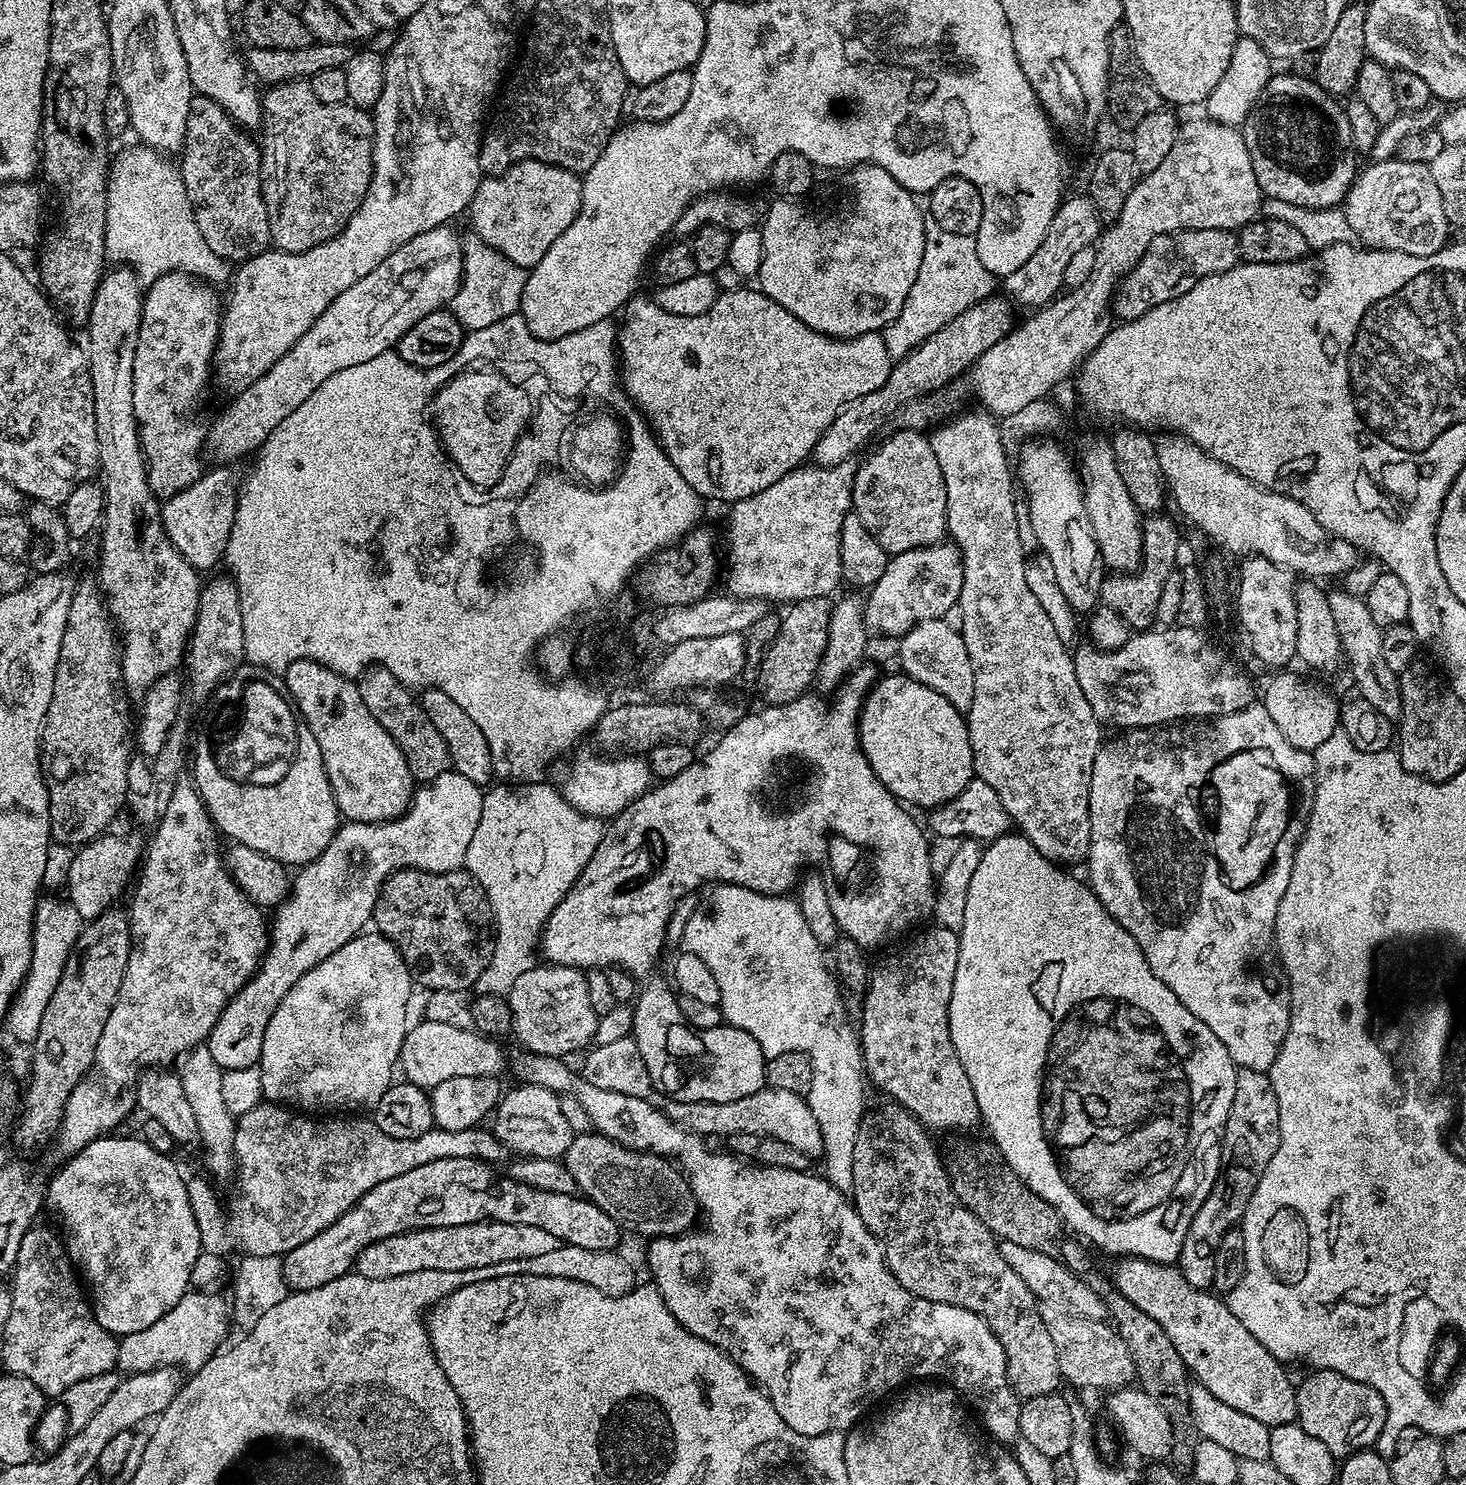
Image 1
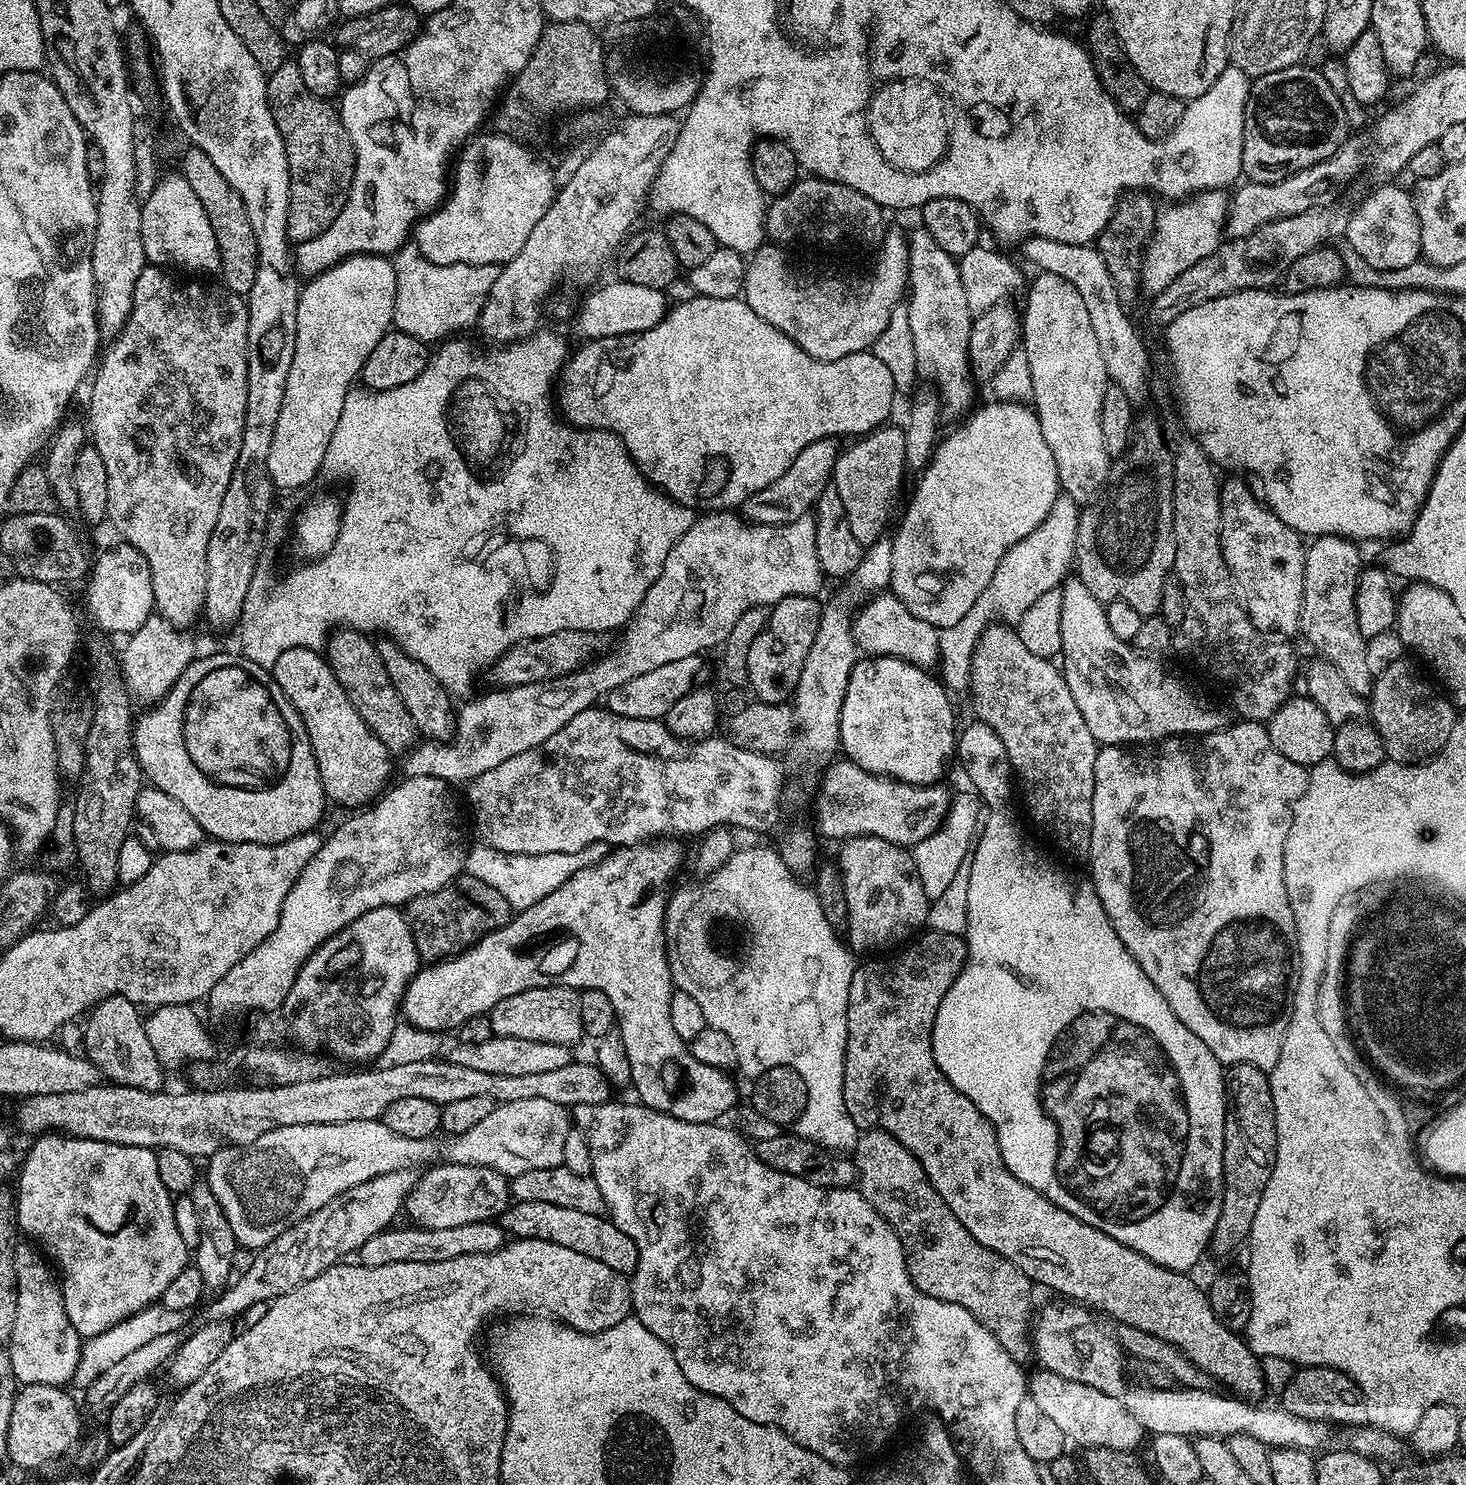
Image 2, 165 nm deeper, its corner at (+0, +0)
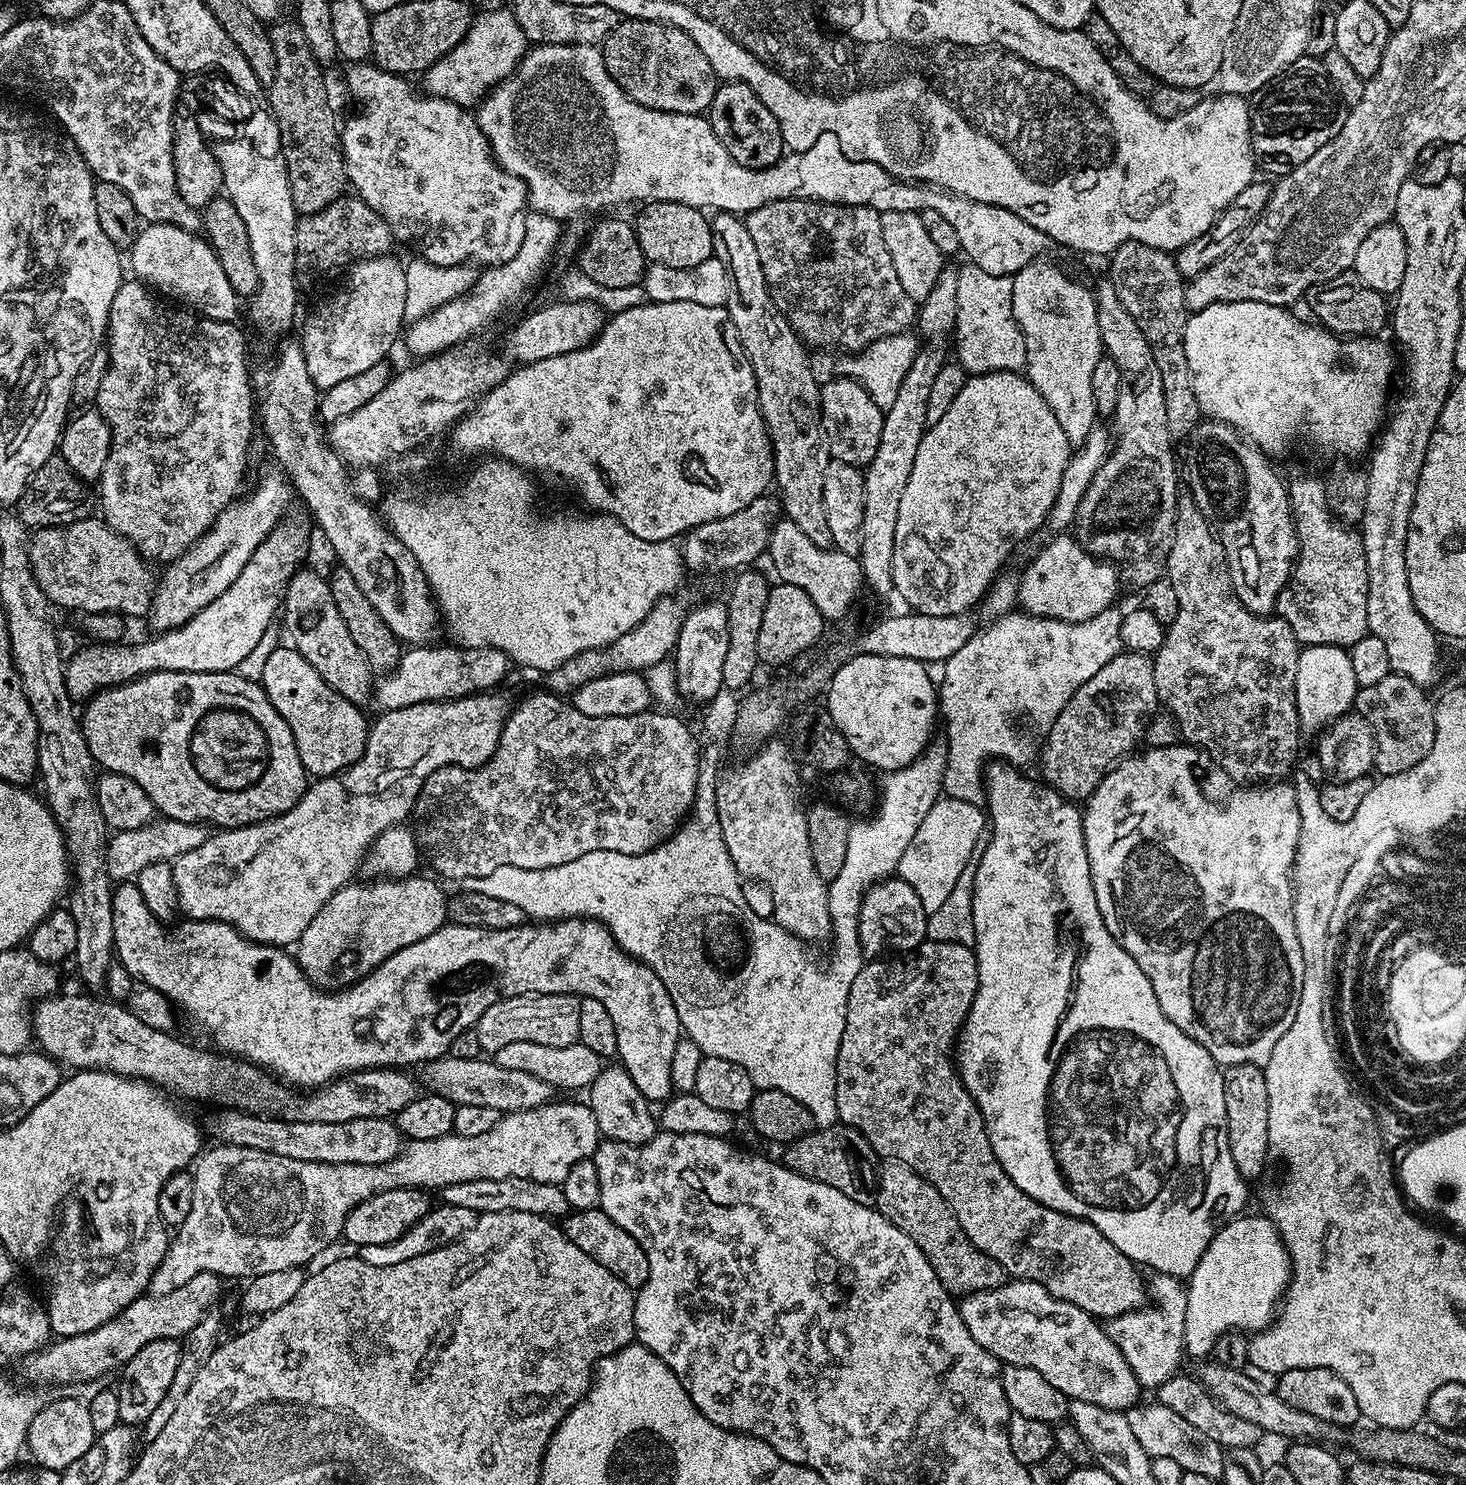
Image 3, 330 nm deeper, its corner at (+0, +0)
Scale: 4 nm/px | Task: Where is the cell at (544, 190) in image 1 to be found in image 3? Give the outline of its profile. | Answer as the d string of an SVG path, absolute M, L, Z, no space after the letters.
M356 62L348 72L348 92L361 104L364 109L357 116L352 116L342 124L342 143L344 146L344 165L348 171L348 184L353 188L355 195L364 200L388 224L388 229L394 233L397 241L405 240L417 248L418 256L430 263L440 266L458 266L459 264L473 264L476 266L491 266L499 264L505 255L504 247L508 244L508 235L512 232L512 223L521 215L520 208L528 204L528 188L524 181L514 174L507 172L495 156L492 155L492 145L480 128L480 121L469 109L463 108L445 100L443 96L429 96L420 92L411 84L411 79L394 72L385 72L372 62Z

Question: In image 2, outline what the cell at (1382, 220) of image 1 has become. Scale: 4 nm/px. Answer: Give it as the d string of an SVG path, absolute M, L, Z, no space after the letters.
M1384 182L1381 188L1376 188L1360 204L1357 212L1353 211L1348 217L1348 230L1346 241L1369 264L1372 268L1377 268L1380 272L1400 272L1403 268L1408 268L1412 263L1415 265L1421 259L1420 251L1420 227L1416 212L1412 208L1412 198L1407 191L1395 188L1395 183Z

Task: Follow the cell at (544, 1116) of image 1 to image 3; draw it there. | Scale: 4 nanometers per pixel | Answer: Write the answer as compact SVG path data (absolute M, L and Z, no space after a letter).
M549 1102L534 1109L501 1115L494 1130L474 1134L474 1138L449 1134L429 1140L408 1140L400 1153L385 1164L323 1164L246 1146L216 1144L209 1152L201 1151L195 1161L194 1203L190 1206L190 1215L186 1217L186 1222L175 1229L166 1254L148 1283L148 1292L153 1296L168 1294L178 1286L185 1285L199 1272L213 1272L221 1278L251 1278L274 1274L274 1270L308 1266L315 1256L322 1255L336 1239L341 1239L348 1212L380 1191L394 1190L396 1187L442 1190L448 1184L478 1178L526 1178L534 1182L563 1185L566 1174L570 1174L575 1164L595 1154L602 1137L598 1122L587 1103L556 1103Z

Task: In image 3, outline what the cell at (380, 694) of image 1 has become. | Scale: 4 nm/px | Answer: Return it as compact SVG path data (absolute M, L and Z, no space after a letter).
M308 568L308 576L296 578L296 584L289 581L292 592L286 592L282 603L282 618L292 638L293 647L316 670L320 677L336 692L342 694L356 707L365 707L365 703L373 699L373 685L375 683L374 670L370 666L366 654L358 647L351 637L338 608L334 603L333 592L328 580L321 577L319 571Z

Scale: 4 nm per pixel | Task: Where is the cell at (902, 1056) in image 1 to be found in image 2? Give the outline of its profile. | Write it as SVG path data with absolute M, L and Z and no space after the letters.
M928 930L891 954L865 960L868 960L865 964L857 963L850 978L846 1010L848 1033L842 1074L842 1098L857 1129L878 1127L898 1138L898 1142L902 1142L902 1146L918 1158L929 1184L938 1190L942 1202L950 1206L954 1218L970 1230L979 1244L1014 1262L1014 1266L1018 1266L1018 1270L1022 1270L1033 1285L1053 1288L1069 1301L1090 1310L1096 1307L1098 1311L1113 1316L1116 1324L1138 1326L1138 1330L1146 1330L1146 1334L1154 1334L1170 1342L1179 1352L1186 1354L1194 1366L1212 1377L1217 1385L1225 1384L1231 1395L1247 1402L1263 1401L1266 1387L1261 1357L1252 1353L1247 1339L1239 1331L1228 1329L1216 1319L1205 1289L1195 1288L1191 1275L1150 1262L1150 1258L1110 1238L1110 1234L1074 1218L1074 1214L1062 1210L1041 1192L1021 1182L1000 1156L992 1123L980 1113L974 1102L970 1102L970 1098L966 1098L966 1094L954 1090L946 1074L942 1074L938 1062L934 1062L934 1018L942 998L946 998L946 990L954 986L964 963L968 961L965 937Z

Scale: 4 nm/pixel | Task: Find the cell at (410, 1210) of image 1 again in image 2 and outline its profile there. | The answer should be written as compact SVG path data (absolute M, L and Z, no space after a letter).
M554 1202L513 1203L498 1217L498 1223L505 1233L524 1240L545 1240L558 1246L566 1246L569 1250L578 1250L578 1254L586 1254L586 1258L594 1258L610 1270L618 1270L618 1274L631 1277L638 1266L638 1246L634 1246L634 1238L630 1234L622 1234L618 1226L607 1215L582 1214L582 1210L570 1210L570 1206L554 1206Z

